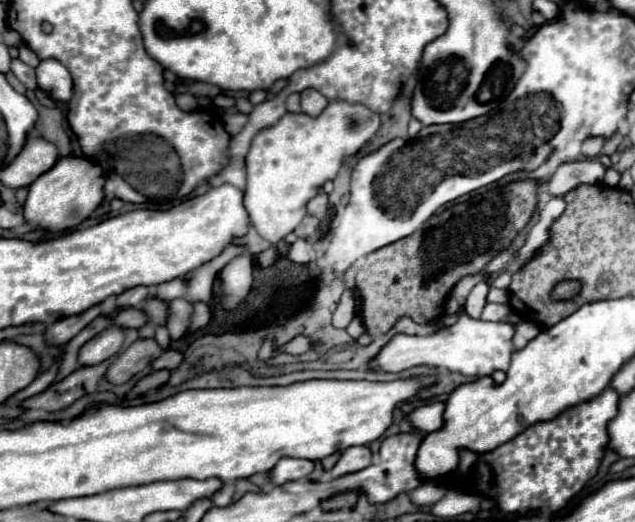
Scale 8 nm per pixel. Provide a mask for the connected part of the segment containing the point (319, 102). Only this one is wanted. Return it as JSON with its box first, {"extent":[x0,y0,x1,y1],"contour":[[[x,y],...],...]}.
{"extent":[301,88,329,116],"contour":[[[313,88],[301,92],[301,108],[309,116],[319,116],[325,110],[327,104],[329,104],[329,100],[321,92],[317,92]]]}

